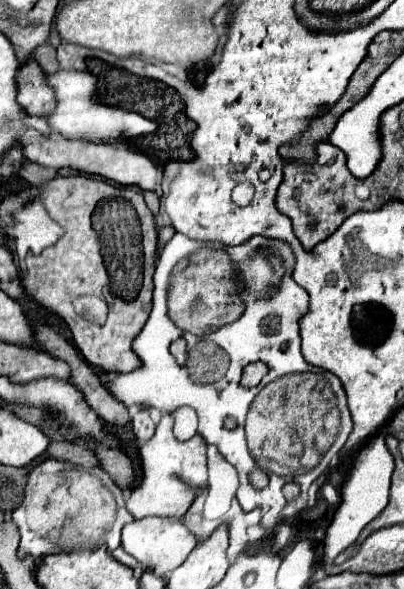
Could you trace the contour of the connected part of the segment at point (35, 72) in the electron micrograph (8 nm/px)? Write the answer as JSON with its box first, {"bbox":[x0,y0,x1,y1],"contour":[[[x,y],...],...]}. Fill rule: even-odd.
{"bbox":[17,58,55,118],"contour":[[[33,58],[27,60],[27,64],[19,70],[17,74],[17,84],[19,84],[19,94],[17,102],[31,112],[31,116],[41,116],[47,118],[53,108],[55,108],[55,92],[49,88],[47,76],[41,70],[39,64],[35,64]]]}

